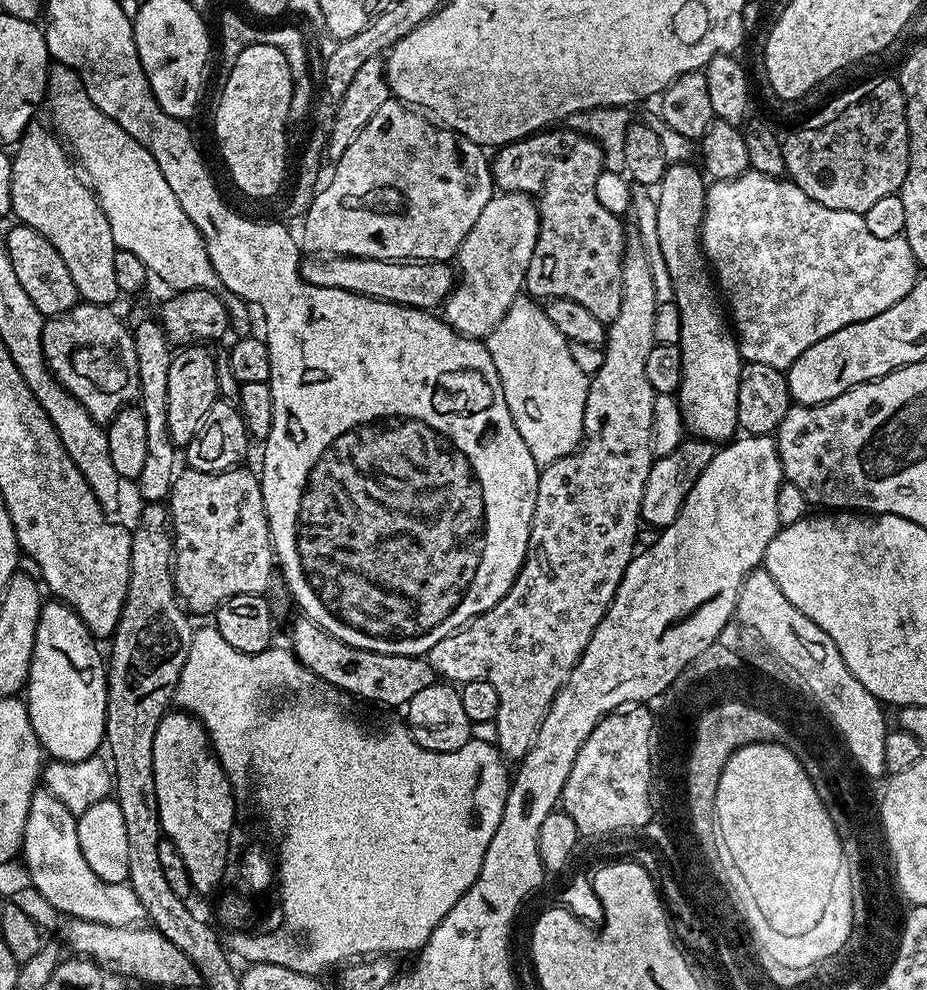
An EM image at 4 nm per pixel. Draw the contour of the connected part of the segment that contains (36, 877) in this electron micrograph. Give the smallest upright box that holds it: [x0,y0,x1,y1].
[22,790,148,928]

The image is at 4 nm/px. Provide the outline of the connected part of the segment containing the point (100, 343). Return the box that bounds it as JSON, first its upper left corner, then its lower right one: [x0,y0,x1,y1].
[42,302,140,422]

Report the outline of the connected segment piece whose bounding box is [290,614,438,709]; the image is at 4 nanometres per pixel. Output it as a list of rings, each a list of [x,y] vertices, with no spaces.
[[[300,614],[292,624],[292,644],[290,651],[298,658],[302,666],[342,694],[348,692],[360,700],[369,700],[372,704],[385,704],[388,708],[403,709],[426,686],[437,683],[438,677],[430,662],[424,656],[406,654],[378,654],[350,646],[334,634],[322,630],[310,617]]]

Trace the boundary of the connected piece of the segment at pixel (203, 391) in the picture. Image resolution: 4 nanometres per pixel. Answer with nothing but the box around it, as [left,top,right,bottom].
[166,346,221,446]

